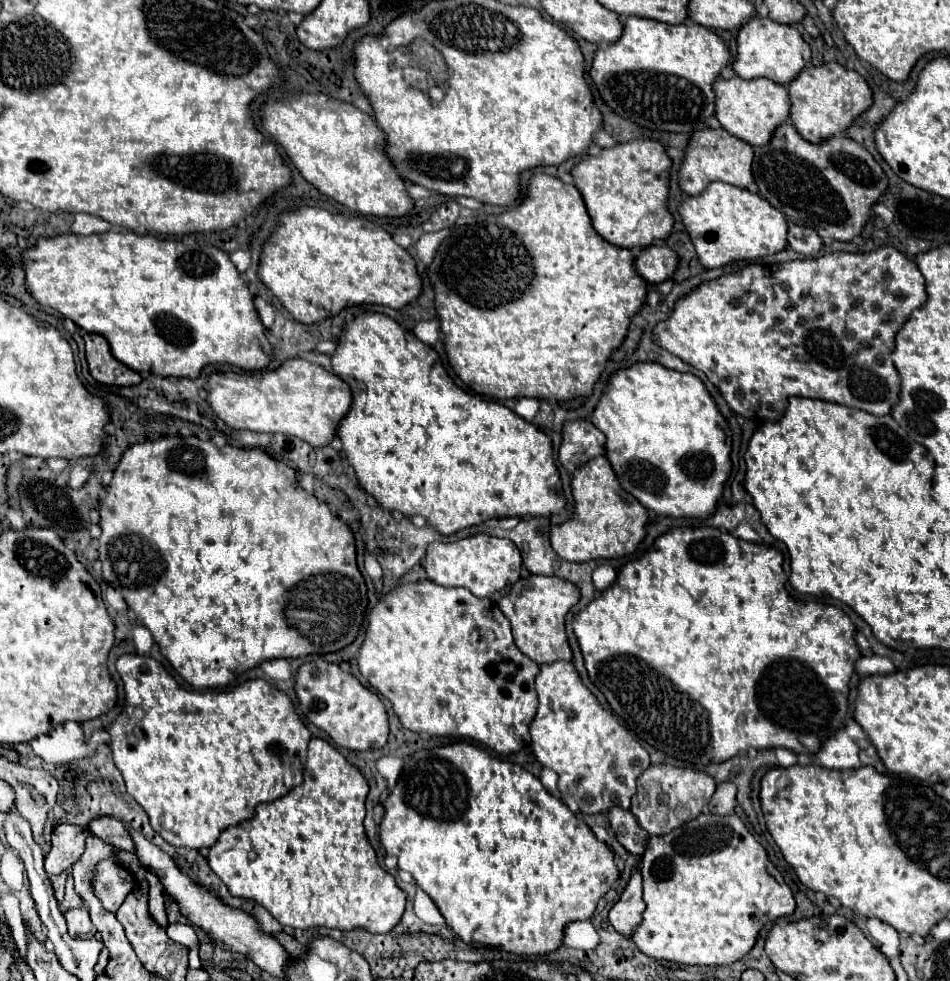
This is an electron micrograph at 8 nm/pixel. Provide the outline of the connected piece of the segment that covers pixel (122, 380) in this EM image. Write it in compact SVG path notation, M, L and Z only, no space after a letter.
M84 334L84 342L86 342L86 360L90 366L90 376L96 382L114 384L114 386L140 384L140 380L142 380L140 374L134 372L132 368L124 366L122 362L118 362L112 356L106 338L102 338L98 334Z

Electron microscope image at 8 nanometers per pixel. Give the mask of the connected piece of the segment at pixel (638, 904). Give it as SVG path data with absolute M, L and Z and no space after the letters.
M634 868L620 900L610 910L610 916L608 916L610 924L620 934L628 936L636 928L636 924L642 920L644 906L646 904L642 900L642 874L640 874L640 868Z

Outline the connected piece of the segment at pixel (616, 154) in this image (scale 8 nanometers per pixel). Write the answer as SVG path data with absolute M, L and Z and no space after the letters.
M636 138L630 142L620 142L612 148L602 148L598 156L584 156L570 174L574 178L574 186L580 190L584 204L588 208L594 230L610 244L620 248L646 248L654 240L664 240L672 232L672 216L668 212L668 170L672 162L666 156L664 148L656 140Z

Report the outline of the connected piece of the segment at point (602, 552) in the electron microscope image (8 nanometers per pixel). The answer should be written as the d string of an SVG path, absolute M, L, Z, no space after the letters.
M596 456L576 468L570 480L574 496L574 516L550 528L550 544L556 554L568 562L586 562L594 558L620 558L632 554L644 538L648 510L620 492L612 466L604 456Z

